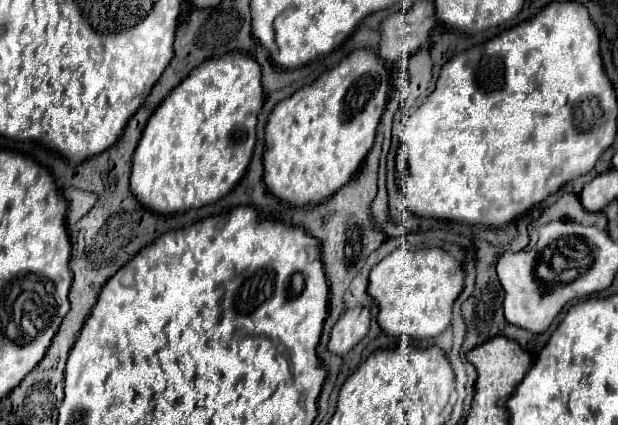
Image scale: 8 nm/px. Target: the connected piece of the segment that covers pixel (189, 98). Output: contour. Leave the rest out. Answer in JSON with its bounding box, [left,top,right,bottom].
[130,53,264,215]

